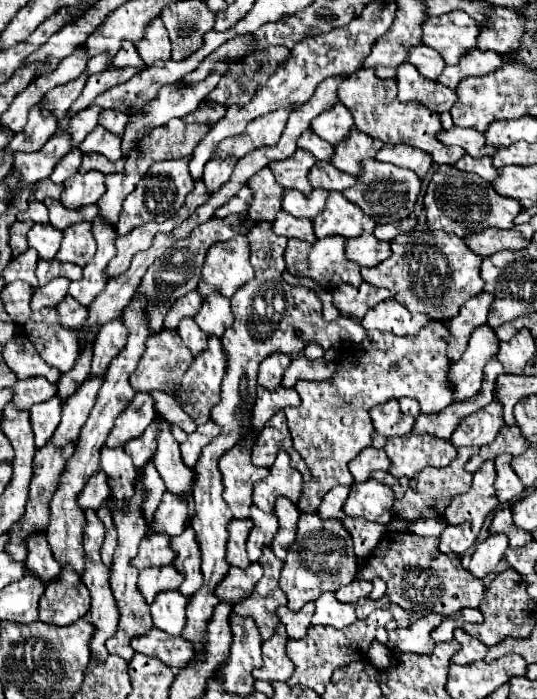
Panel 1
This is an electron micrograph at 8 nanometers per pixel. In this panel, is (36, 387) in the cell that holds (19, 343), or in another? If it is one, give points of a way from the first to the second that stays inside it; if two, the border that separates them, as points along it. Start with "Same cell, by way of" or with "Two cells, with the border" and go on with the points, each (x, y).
Two cells, with the border (18, 380), (41, 376), (42, 378), (47, 379), (49, 383), (56, 384)

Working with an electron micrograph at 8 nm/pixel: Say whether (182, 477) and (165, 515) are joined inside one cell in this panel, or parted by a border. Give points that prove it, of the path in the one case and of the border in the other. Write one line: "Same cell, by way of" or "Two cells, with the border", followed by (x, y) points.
Two cells, with the border (166, 492), (172, 493), (173, 495), (175, 495), (175, 497), (178, 497), (179, 499), (182, 499), (183, 501), (187, 502), (187, 521), (189, 523)

